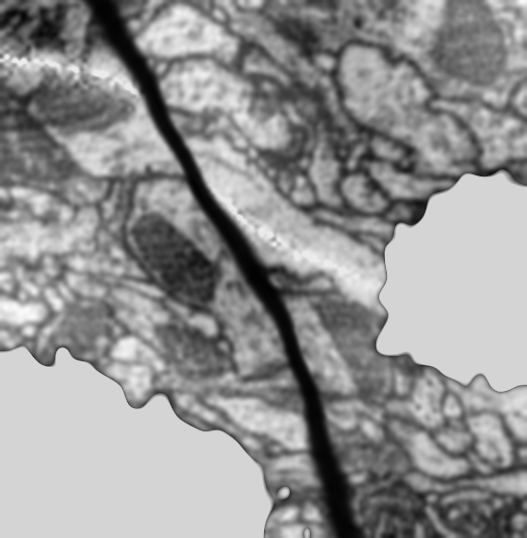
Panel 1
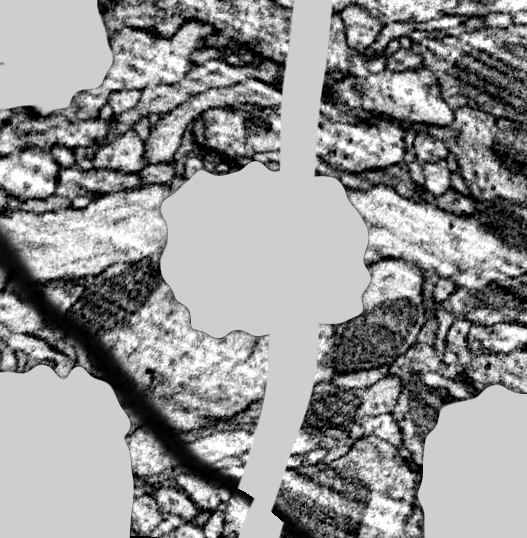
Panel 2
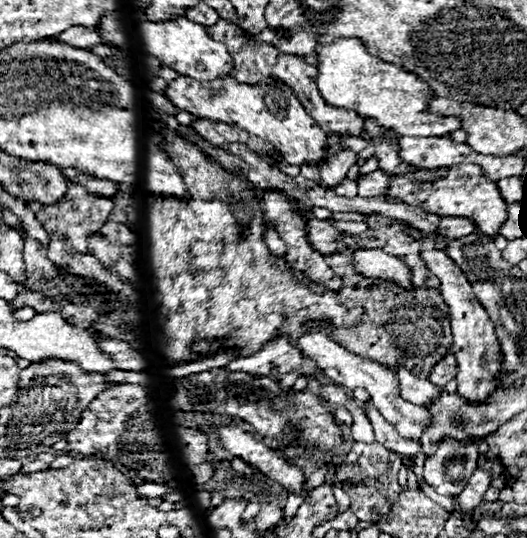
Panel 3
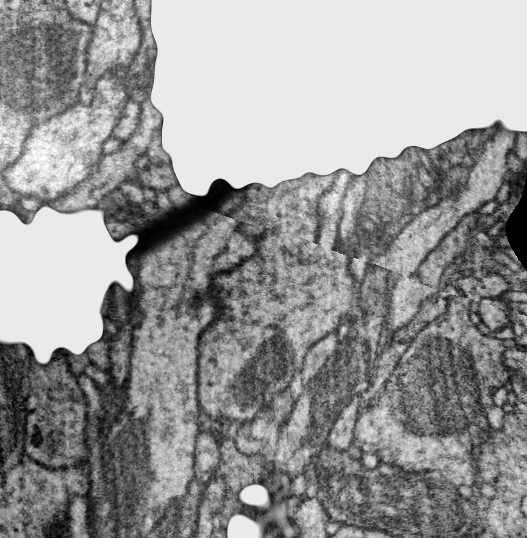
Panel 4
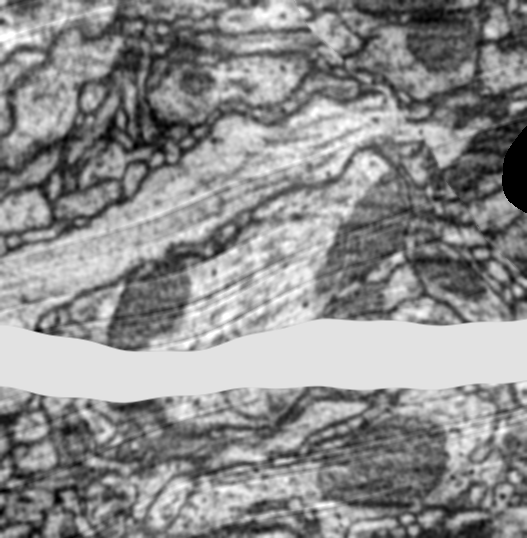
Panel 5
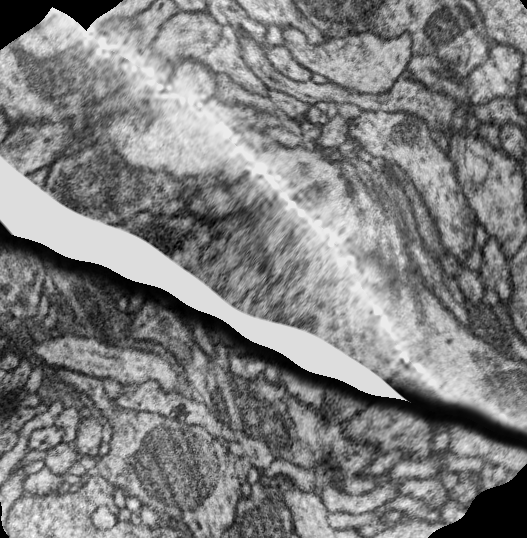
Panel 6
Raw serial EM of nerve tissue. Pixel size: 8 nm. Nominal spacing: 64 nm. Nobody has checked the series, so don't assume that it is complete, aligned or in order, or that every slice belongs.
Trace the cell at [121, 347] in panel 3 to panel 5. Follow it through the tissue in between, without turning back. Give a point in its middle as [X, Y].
[427, 310]

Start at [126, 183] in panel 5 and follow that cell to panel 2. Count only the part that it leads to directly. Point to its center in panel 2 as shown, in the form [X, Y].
[156, 174]

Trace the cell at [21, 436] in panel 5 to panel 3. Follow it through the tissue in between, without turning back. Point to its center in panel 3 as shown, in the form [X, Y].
[418, 392]

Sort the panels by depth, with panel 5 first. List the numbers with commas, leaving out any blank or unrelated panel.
5, 2, 1, 4, 6, 3

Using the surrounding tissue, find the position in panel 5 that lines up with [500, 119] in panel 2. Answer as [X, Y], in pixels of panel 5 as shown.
[407, 21]

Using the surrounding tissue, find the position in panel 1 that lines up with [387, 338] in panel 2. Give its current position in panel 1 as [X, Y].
[164, 262]

